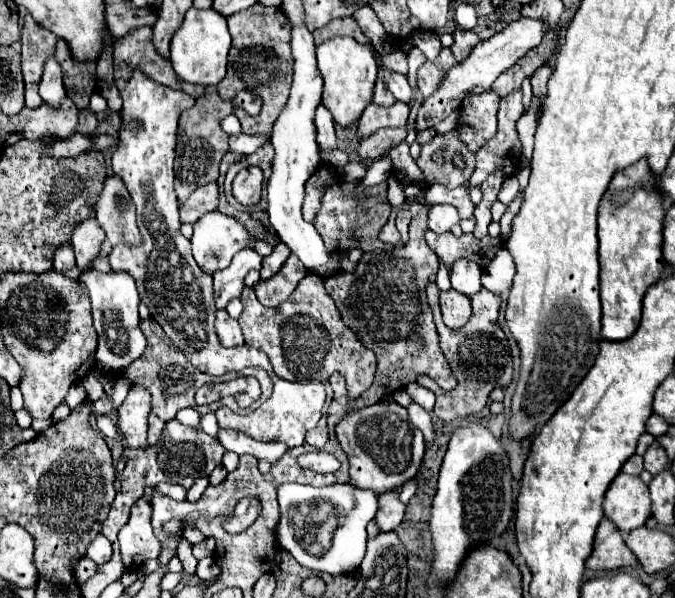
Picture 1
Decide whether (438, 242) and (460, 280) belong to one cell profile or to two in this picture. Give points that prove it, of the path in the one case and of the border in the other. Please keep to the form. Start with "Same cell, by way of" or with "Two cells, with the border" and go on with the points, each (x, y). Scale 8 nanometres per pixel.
Two cells, with the border (449, 269), (450, 265), (453, 265), (453, 262), (455, 260), (460, 259), (472, 260), (474, 263), (479, 264), (479, 266), (481, 266), (482, 269)

